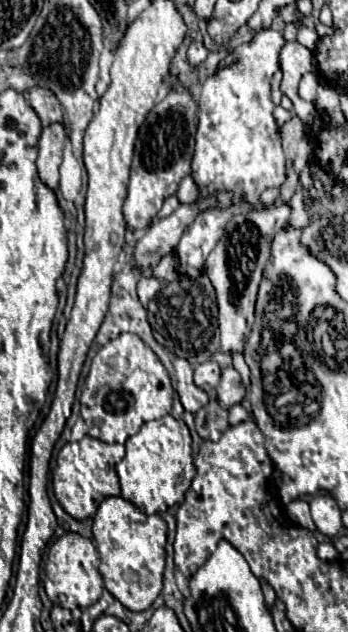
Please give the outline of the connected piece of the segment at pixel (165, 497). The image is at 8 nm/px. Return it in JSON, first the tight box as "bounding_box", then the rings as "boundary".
{"bounding_box":[117,415,195,515],"boundary":[[[165,415],[147,421],[137,435],[127,439],[125,447],[127,455],[117,465],[123,499],[131,501],[145,515],[163,513],[169,507],[183,503],[195,477],[195,465],[191,457],[191,433],[181,419]]]}

